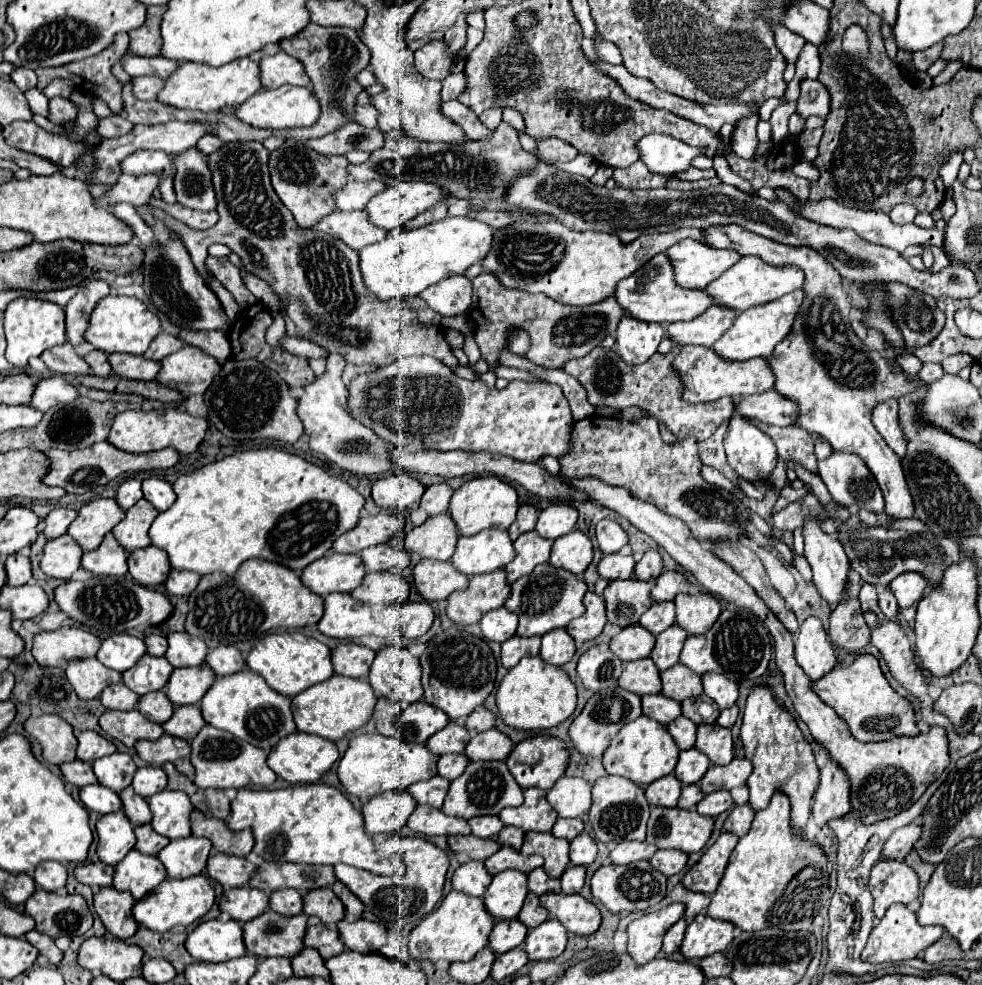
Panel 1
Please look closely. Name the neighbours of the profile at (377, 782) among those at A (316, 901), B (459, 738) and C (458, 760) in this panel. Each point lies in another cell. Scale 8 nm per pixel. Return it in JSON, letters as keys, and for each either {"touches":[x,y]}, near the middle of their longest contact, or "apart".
{"A":"apart","B":{"touches":[431,751]},"C":{"touches":[437,765]}}

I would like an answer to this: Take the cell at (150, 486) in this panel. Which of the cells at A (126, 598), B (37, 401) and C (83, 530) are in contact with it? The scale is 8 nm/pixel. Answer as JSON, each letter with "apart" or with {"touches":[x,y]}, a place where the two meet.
{"A":"apart","B":"apart","C":"apart"}

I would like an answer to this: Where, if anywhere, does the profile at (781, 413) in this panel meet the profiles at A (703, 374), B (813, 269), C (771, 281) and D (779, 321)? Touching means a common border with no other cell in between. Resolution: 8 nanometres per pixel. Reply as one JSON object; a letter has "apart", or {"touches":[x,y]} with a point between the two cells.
{"A":{"touches":[754,393]},"B":{"touches":[791,400]},"C":"apart","D":"apart"}

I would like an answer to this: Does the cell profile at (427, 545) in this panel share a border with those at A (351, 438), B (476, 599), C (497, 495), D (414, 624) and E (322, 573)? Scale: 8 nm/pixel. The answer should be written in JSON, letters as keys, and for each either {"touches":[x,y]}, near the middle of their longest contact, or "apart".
{"A":"apart","B":"apart","C":{"touches":[454,523]},"D":"apart","E":"apart"}

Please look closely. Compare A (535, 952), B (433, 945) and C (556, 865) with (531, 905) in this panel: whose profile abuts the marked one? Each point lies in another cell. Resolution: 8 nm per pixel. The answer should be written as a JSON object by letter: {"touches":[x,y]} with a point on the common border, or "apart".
{"A":{"touches":[539,923]},"B":"apart","C":"apart"}

